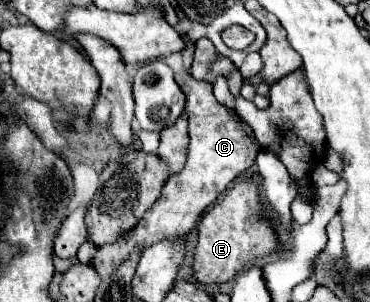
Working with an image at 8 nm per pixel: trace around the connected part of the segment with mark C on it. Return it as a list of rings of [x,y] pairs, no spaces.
[[[193,46],[185,48],[181,56],[185,68],[181,74],[175,74],[175,80],[183,88],[183,94],[187,98],[185,108],[189,112],[189,138],[191,138],[185,168],[179,174],[169,176],[161,190],[161,196],[155,200],[155,204],[147,210],[147,214],[143,216],[143,220],[139,220],[135,228],[127,230],[127,234],[123,234],[119,242],[111,246],[101,246],[97,250],[93,266],[101,278],[111,274],[111,270],[115,270],[115,266],[119,266],[119,262],[123,262],[123,258],[127,258],[127,254],[135,250],[135,246],[143,252],[147,246],[153,246],[155,242],[161,240],[171,238],[185,240],[187,234],[197,226],[197,220],[201,218],[203,210],[209,204],[213,204],[219,198],[219,194],[225,192],[227,186],[241,172],[255,164],[255,156],[261,150],[261,146],[255,142],[251,126],[247,126],[233,110],[217,102],[217,98],[213,96],[213,86],[209,82],[193,80],[189,76],[189,68],[193,62]]]

